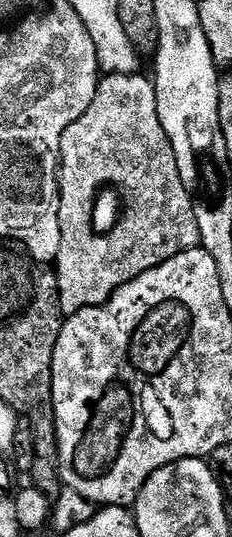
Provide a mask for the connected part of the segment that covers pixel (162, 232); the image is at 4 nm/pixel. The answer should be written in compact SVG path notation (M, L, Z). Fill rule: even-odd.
M104 74L89 109L65 129L59 158L61 249L57 278L64 316L103 306L117 289L147 275L149 269L200 246L199 211L178 172L161 117L157 117L157 93L148 76ZM113 183L123 183L125 210L116 227L100 233L93 223L95 201L108 185L117 185Z

